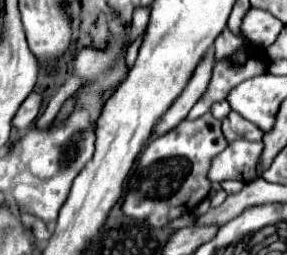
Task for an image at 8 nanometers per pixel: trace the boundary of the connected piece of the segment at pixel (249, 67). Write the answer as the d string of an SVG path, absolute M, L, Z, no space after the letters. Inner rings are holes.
M243 38L243 42L245 44L237 52L221 58L215 64L213 78L211 78L211 84L209 84L207 92L191 108L187 118L201 118L203 114L207 114L211 110L211 106L215 102L225 100L229 96L229 90L233 90L233 86L237 86L243 80L249 80L257 74L267 72L267 68L269 68L267 54L259 46L253 46L249 40Z

